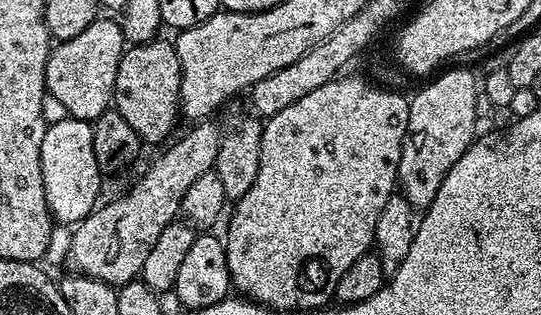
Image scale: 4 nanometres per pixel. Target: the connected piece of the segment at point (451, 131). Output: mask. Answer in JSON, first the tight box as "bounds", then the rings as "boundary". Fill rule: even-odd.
{"bounds":[398,67,478,210],"boundary":[[[452,67],[449,73],[436,75],[441,77],[433,76],[433,81],[416,98],[411,98],[408,130],[398,166],[398,189],[413,210],[427,209],[434,195],[438,195],[438,187],[442,187],[442,179],[446,179],[450,167],[466,155],[477,136],[474,103],[477,102],[478,77],[472,72],[468,67]]]}

